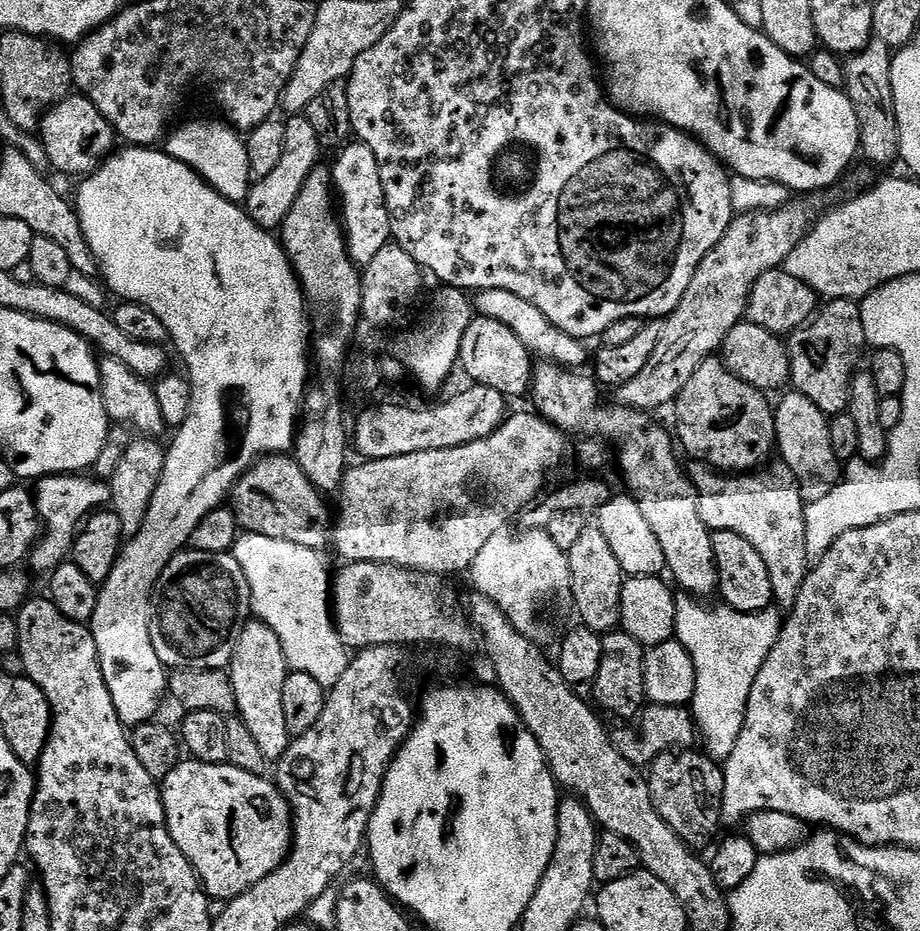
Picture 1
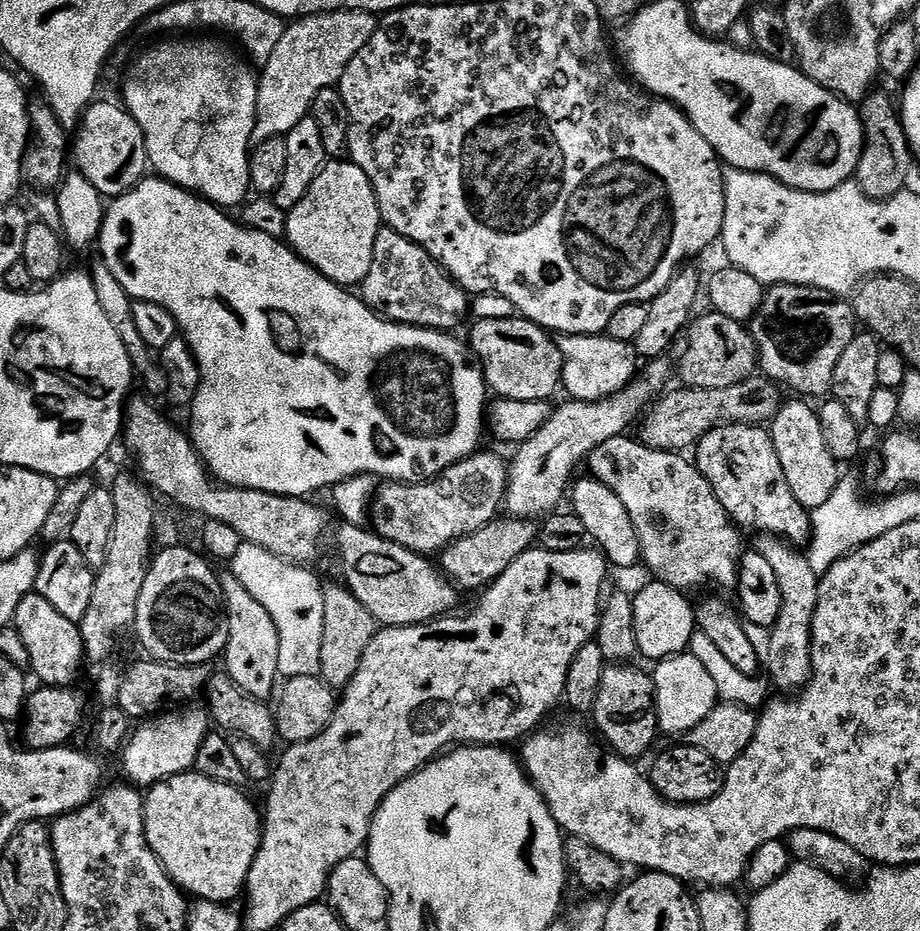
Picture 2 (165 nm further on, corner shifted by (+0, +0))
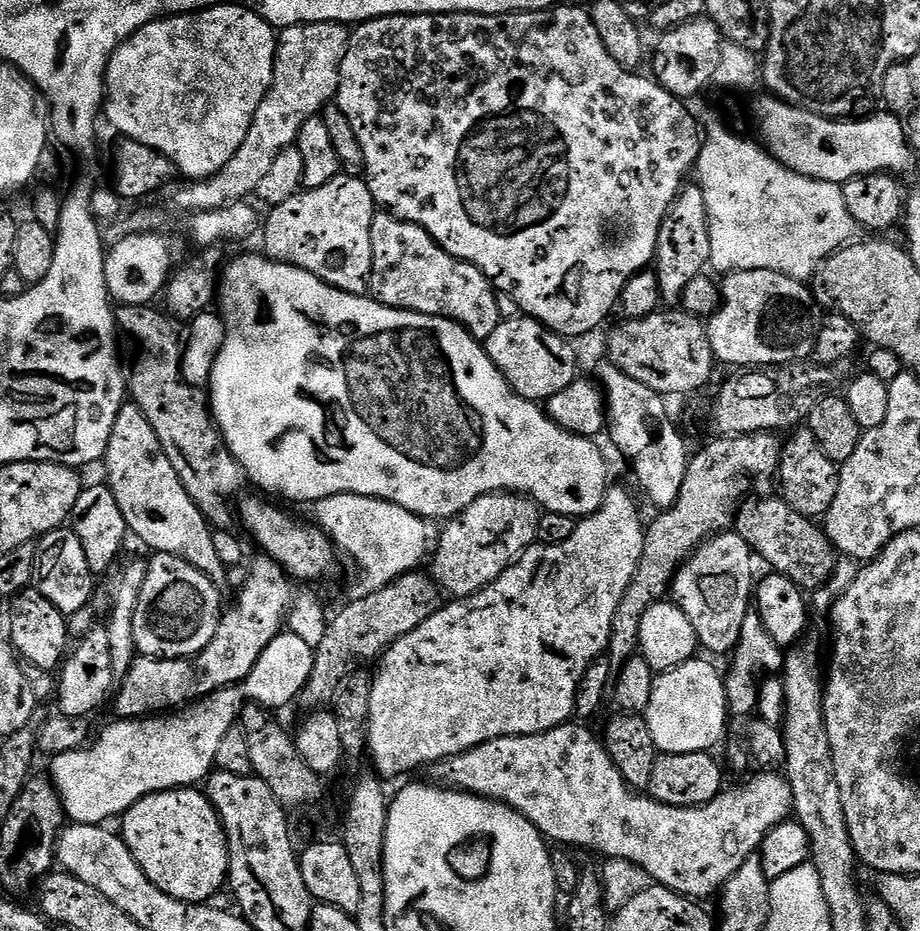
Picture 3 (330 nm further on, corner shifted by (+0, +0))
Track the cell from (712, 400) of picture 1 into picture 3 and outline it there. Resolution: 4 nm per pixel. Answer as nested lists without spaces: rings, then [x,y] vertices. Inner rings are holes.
[[[782,498],[776,500],[749,499],[734,517],[734,531],[749,544],[753,553],[769,565],[771,571],[790,578],[805,590],[823,589],[836,569],[838,553],[828,540],[823,527],[816,528],[811,519],[798,514]]]

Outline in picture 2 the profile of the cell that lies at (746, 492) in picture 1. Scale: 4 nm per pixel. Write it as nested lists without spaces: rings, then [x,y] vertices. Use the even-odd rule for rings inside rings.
[[[761,535],[754,550],[770,562],[770,570],[774,570],[774,578],[778,582],[778,594],[782,594],[782,606],[778,610],[776,627],[768,634],[766,651],[762,656],[762,664],[768,668],[768,676],[780,694],[796,694],[807,686],[812,676],[812,622],[814,610],[818,604],[817,569],[808,561],[803,551],[793,545],[786,544],[775,536]]]

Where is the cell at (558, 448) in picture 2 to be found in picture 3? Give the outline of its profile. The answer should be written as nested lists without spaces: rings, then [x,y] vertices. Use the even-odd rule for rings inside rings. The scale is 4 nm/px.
[[[488,492],[470,502],[443,525],[440,545],[432,560],[430,575],[445,597],[465,600],[490,582],[497,580],[521,554],[537,543],[538,522],[542,509],[523,494]]]

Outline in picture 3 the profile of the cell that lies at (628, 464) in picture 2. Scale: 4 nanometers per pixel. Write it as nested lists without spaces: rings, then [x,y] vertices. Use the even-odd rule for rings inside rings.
[[[734,530],[719,533],[705,540],[690,559],[676,571],[670,589],[671,603],[678,605],[682,614],[690,618],[694,626],[696,643],[713,657],[735,652],[742,634],[742,622],[746,622],[750,605],[754,600],[754,576],[752,580],[752,548]]]

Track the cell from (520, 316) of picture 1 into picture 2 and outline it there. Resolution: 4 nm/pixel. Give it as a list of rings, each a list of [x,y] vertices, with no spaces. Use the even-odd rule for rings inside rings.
[[[606,334],[598,336],[561,335],[558,340],[558,351],[562,361],[560,365],[560,382],[563,391],[568,391],[567,395],[574,400],[585,400],[586,402],[605,400],[608,396],[621,392],[627,384],[632,383],[637,375],[635,364],[637,361],[634,359],[633,349],[629,345],[618,342]]]

